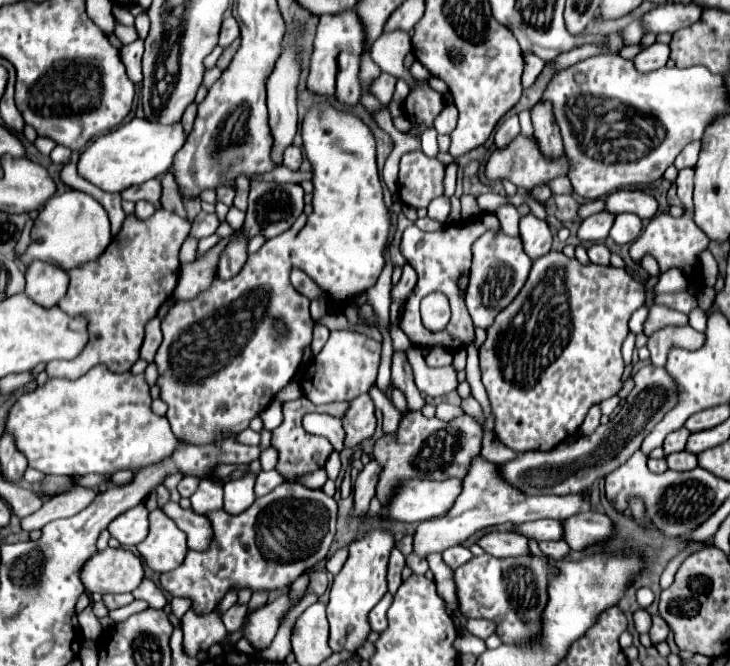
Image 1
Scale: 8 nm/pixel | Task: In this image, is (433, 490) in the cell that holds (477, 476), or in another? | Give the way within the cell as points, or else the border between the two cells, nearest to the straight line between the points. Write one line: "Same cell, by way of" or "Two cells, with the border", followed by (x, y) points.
Two cells, with the border (416, 524), (426, 520), (439, 518), (440, 516), (449, 513), (451, 507), (454, 506), (454, 504), (456, 503), (458, 496), (462, 493), (463, 479)

